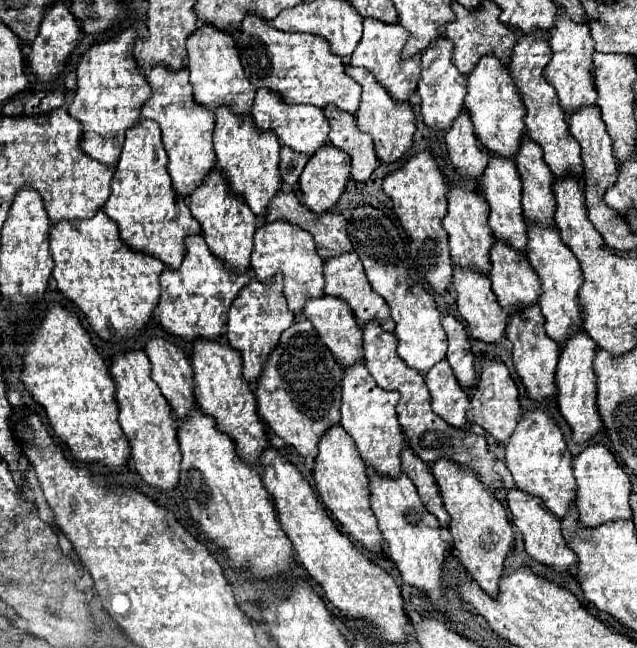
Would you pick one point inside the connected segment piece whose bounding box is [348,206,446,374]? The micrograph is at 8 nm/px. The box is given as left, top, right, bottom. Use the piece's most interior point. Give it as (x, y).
(381, 244)

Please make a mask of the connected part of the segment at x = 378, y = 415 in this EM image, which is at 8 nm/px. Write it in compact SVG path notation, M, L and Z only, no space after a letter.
M354 364L354 368L344 370L344 380L342 380L342 420L340 426L352 436L360 458L370 466L374 472L396 478L402 474L400 470L400 452L406 446L404 444L404 434L398 424L398 414L396 414L396 404L400 396L398 392L388 392L382 390L372 376L368 374L364 364Z

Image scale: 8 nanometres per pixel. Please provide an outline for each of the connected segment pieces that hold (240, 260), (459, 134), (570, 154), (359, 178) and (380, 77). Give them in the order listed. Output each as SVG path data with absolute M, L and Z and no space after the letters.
M212 170L202 186L196 188L196 192L188 198L192 216L200 222L204 240L210 248L210 252L220 258L230 272L244 272L250 268L250 252L254 244L254 232L256 232L256 216L244 204L240 196L230 196L228 184L224 176L216 170Z
M462 112L454 126L444 136L448 146L448 156L454 170L464 178L480 178L488 166L490 152L484 150L480 140L474 136L474 126L468 112Z
M534 32L534 34L524 34L512 54L510 60L510 74L514 78L514 84L522 96L522 102L526 106L526 134L532 142L540 144L540 148L544 150L544 160L550 166L552 174L560 180L566 176L572 178L582 178L584 168L582 168L582 158L580 158L580 146L578 142L570 136L568 132L568 124L564 120L564 110L558 104L558 96L554 92L554 88L544 80L544 68L548 66L552 58L552 48L550 48L550 38L544 32Z
M336 106L324 108L324 116L330 124L330 142L352 158L350 178L354 182L366 182L378 162L372 138L358 130L352 114L342 112Z
M366 18L362 40L350 58L350 66L362 66L370 74L374 74L376 82L380 82L380 86L384 86L396 102L408 102L412 92L416 92L420 78L420 54L408 60L400 56L406 40L408 40L408 32L400 24L384 24L380 20Z

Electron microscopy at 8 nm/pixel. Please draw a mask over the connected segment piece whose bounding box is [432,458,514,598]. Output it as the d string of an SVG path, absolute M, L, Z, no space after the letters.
M446 458L432 464L432 474L440 488L444 508L450 514L450 534L454 538L454 552L466 572L476 584L496 598L498 582L504 574L504 560L512 548L512 526L506 516L506 508L480 484L476 474L468 468L460 468Z

